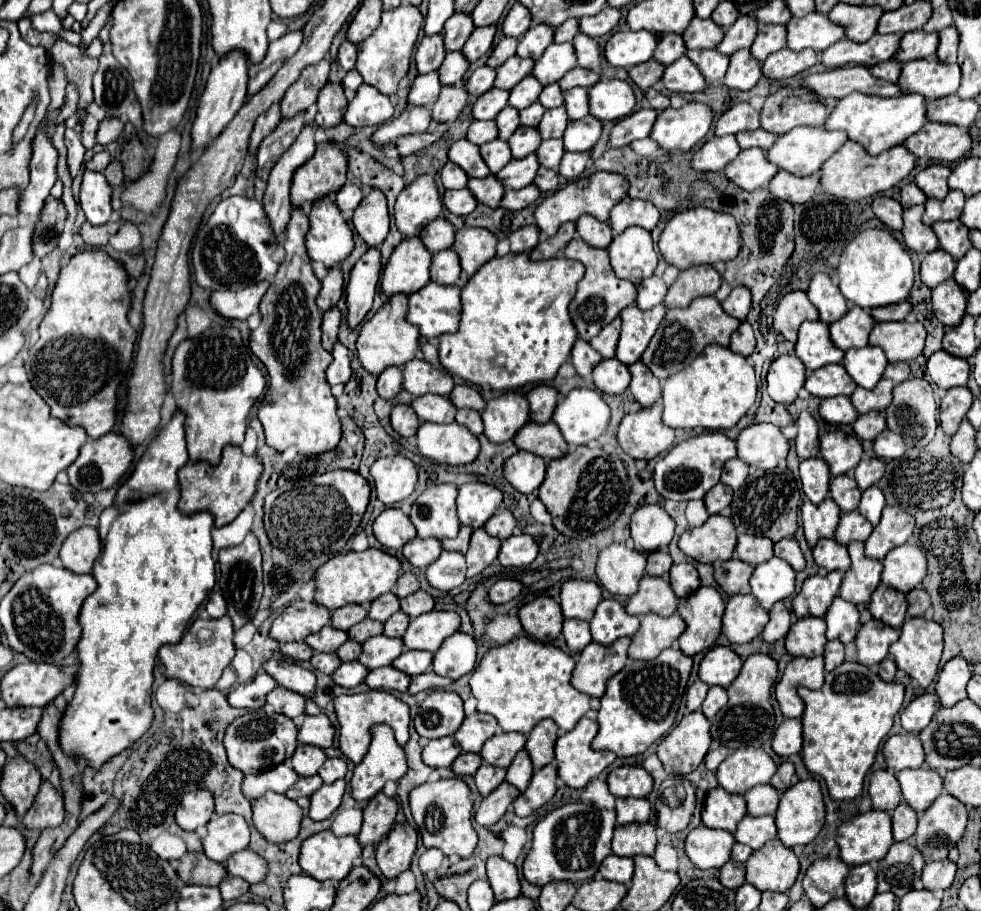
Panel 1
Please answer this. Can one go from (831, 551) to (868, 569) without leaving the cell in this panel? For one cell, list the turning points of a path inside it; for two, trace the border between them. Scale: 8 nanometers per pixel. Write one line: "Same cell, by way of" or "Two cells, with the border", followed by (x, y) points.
Two cells, with the border (842, 573), (847, 572), (847, 570), (850, 568), (850, 556), (848, 553), (847, 545)

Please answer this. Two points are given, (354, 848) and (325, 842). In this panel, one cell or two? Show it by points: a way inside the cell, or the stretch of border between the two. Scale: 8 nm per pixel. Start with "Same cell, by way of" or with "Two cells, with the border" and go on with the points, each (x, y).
Same cell, by way of (343, 850)

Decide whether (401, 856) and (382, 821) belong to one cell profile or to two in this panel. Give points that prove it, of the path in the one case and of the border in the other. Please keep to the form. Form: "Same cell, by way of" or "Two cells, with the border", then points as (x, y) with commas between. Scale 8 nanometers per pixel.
Two cells, with the border (376, 845), (380, 843), (380, 841), (382, 841), (384, 837), (387, 837), (387, 834), (389, 834), (389, 832), (393, 829), (394, 823), (396, 823)

